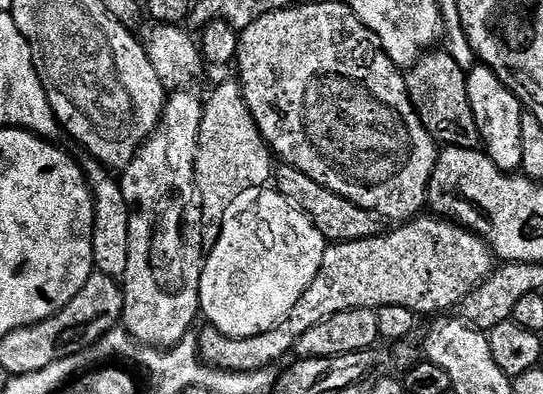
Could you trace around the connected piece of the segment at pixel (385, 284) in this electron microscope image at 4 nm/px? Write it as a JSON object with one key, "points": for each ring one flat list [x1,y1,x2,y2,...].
{"points":[[418,216,404,224,398,225,394,234,378,233,376,238,364,238,354,242,339,242,325,247,323,264,303,292,303,296,291,308,287,317,281,319,271,330,264,330,250,338,232,338,223,332,205,328,199,334,200,358,206,366,219,370,247,372,272,367,288,350,292,351,297,342,315,324,327,320,344,310,376,310,379,306,396,304,398,308,412,310,414,315,437,314,451,306,458,307,465,295,489,277,495,269,495,255,487,243,476,234,448,221,440,216]]}

